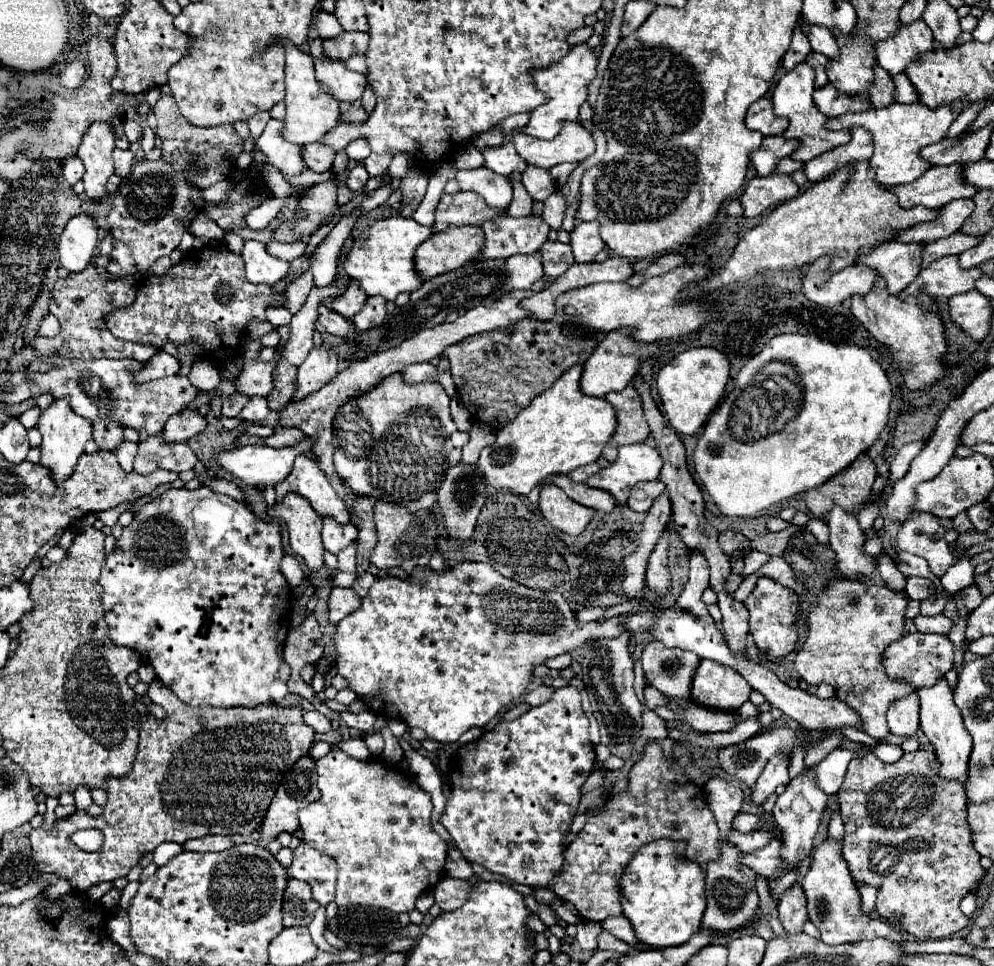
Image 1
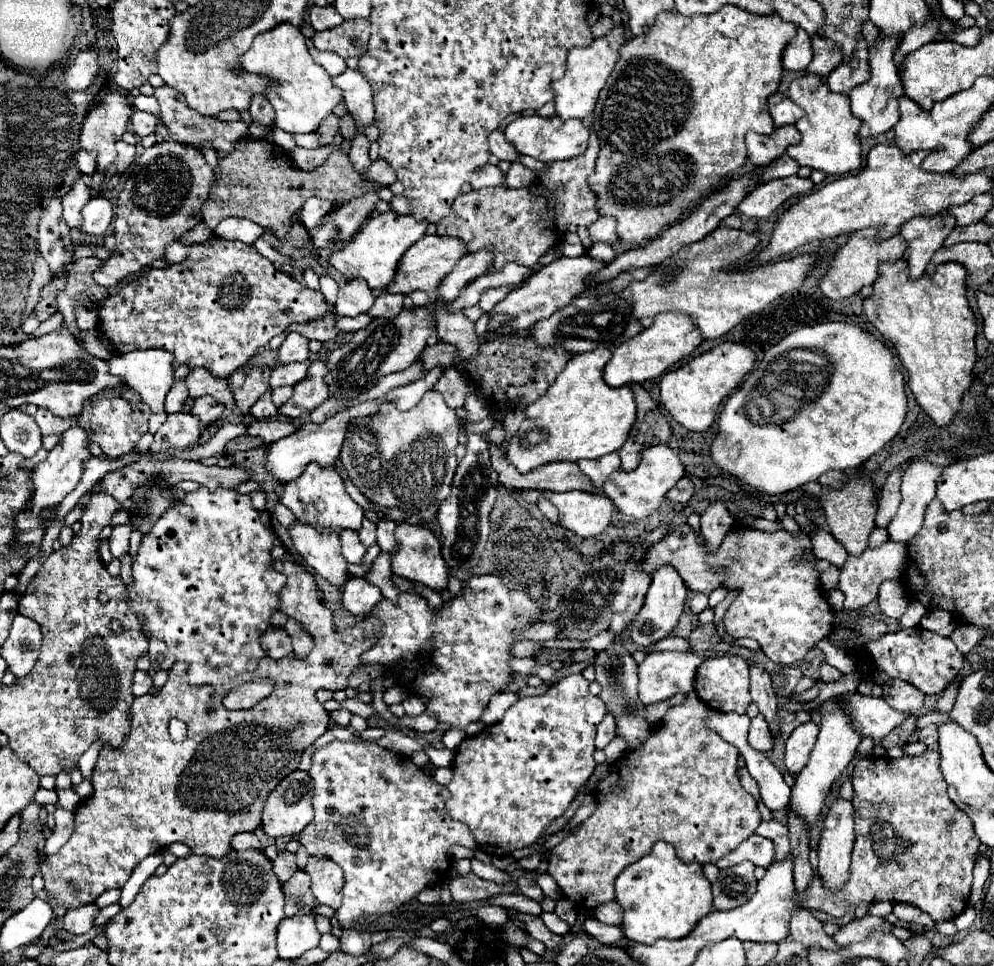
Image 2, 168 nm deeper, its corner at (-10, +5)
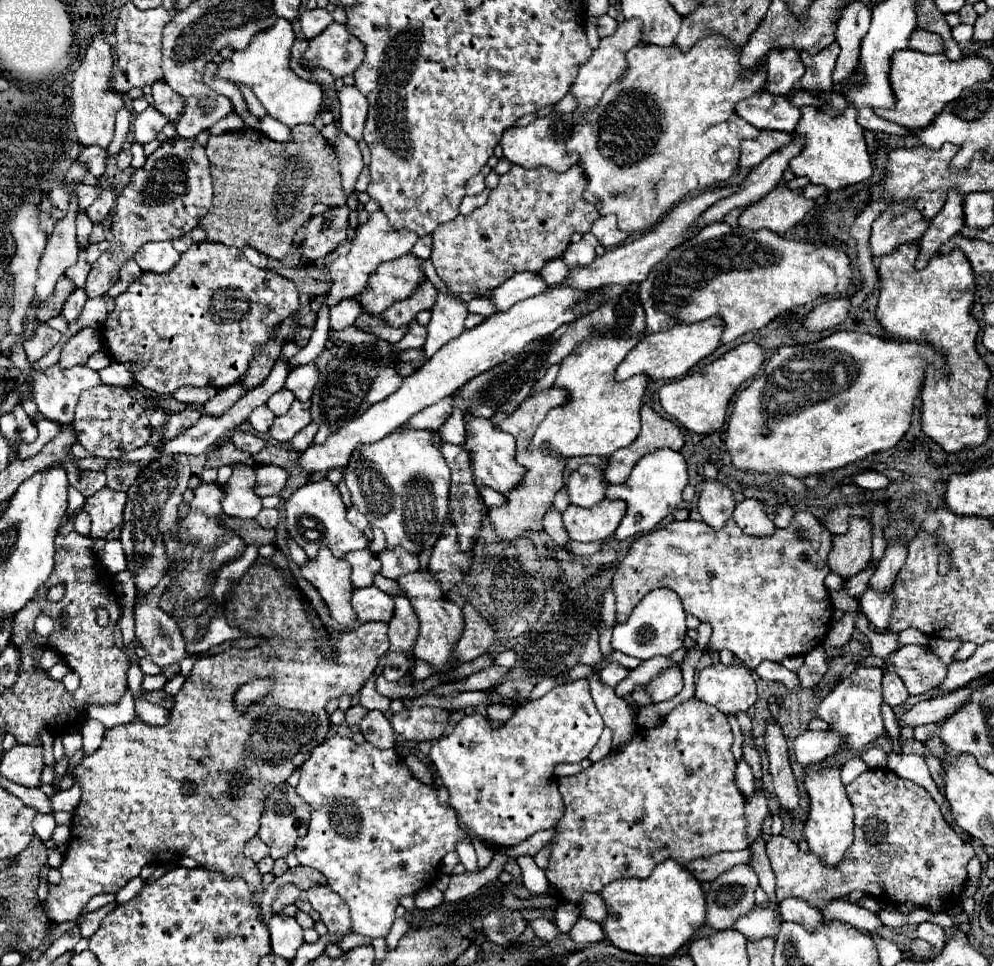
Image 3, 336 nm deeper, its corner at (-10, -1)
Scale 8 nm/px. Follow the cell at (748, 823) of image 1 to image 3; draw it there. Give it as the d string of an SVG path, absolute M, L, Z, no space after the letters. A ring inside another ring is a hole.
M867 769L847 785L847 795L855 807L855 841L835 867L825 867L817 855L803 853L797 843L783 835L773 835L767 843L767 857L777 877L779 899L805 899L811 907L823 909L831 901L845 899L851 891L861 891L877 899L881 905L913 903L929 913L949 911L961 903L967 883L967 863L975 855L965 833L957 833L945 819L927 789L895 775L891 769Z

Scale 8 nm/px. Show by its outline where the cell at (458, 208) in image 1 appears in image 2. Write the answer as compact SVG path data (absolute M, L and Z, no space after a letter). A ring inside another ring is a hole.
M591 133L589 147L581 157L547 163L545 171L535 181L537 185L523 189L485 187L467 195L461 193L453 203L451 213L437 223L437 235L465 241L467 253L489 249L495 259L487 273L503 269L509 261L533 267L543 253L563 241L569 225L589 227L597 221L599 213L595 209L595 197L587 187L587 177L595 169L597 153L597 135Z

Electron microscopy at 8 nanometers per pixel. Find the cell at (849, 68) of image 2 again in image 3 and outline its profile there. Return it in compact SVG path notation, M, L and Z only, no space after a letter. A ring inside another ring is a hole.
M853 1L849 3L849 7L843 9L843 15L837 21L837 33L835 33L837 43L841 47L841 53L837 57L835 71L833 71L835 85L841 85L843 81L847 81L849 73L855 71L859 63L861 41L869 31L869 21L871 21L871 11L859 1Z

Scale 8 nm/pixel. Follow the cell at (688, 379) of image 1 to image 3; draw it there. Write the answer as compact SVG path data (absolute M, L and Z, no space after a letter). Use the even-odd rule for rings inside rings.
M741 343L735 349L721 355L719 359L707 365L701 365L697 371L689 373L687 377L661 387L659 391L661 407L687 431L693 431L699 435L713 433L721 429L731 397L747 379L753 379L757 375L761 365L763 365L763 349L757 343Z

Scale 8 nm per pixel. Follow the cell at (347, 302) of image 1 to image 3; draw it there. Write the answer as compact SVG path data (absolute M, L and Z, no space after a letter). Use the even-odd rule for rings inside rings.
M357 297L341 299L337 305L331 307L331 329L345 329L355 323L355 319L363 313L363 307Z

